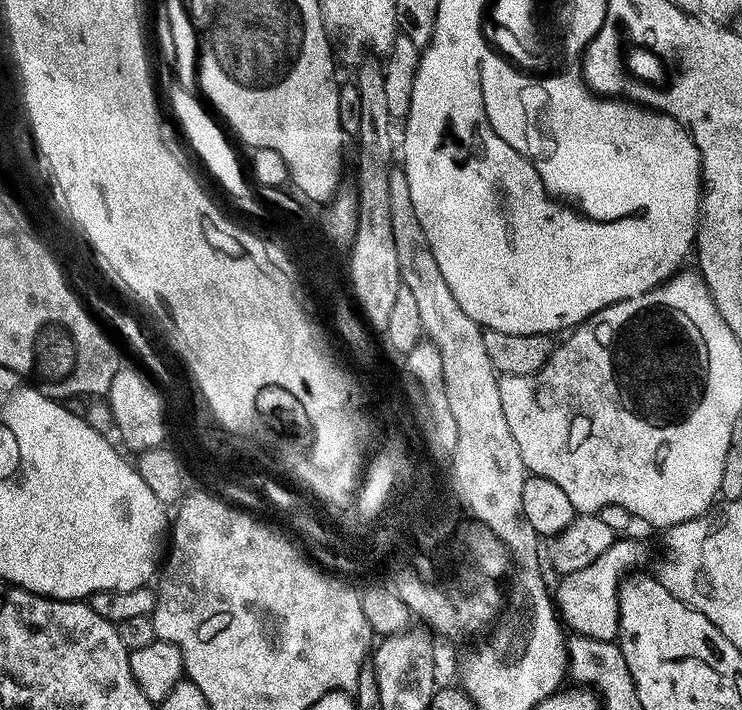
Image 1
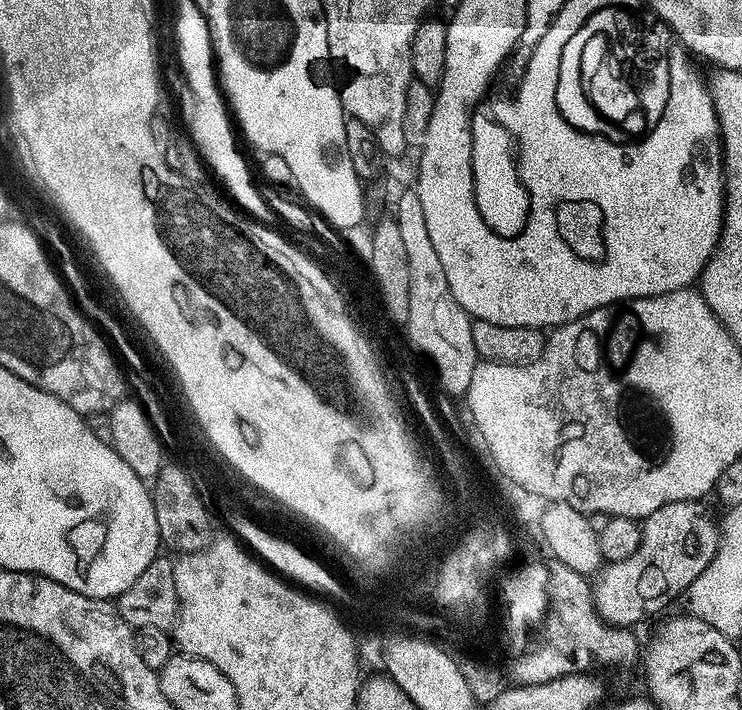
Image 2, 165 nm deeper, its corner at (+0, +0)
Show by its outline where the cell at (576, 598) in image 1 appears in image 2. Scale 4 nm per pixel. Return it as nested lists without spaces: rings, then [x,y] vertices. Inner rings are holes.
[[[679,500],[662,506],[662,510],[654,510],[654,514],[643,517],[642,542],[638,544],[638,550],[630,554],[630,558],[622,558],[622,562],[608,564],[595,577],[592,597],[596,603],[598,614],[608,624],[615,628],[632,628],[643,622],[647,616],[668,608],[676,599],[683,597],[694,578],[710,566],[710,562],[716,557],[716,551],[720,545],[720,529],[718,516],[715,516],[707,508],[704,500]]]

